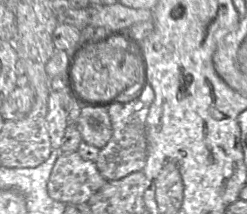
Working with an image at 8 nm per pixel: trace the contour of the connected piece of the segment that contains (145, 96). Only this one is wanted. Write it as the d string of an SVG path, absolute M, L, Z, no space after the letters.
M142 84L132 101L114 103L107 109L111 124L112 136L108 143L99 149L95 161L97 169L106 181L119 180L133 172L142 171L147 159L146 119L150 106L155 98L151 86Z

